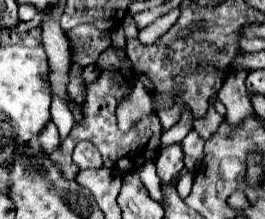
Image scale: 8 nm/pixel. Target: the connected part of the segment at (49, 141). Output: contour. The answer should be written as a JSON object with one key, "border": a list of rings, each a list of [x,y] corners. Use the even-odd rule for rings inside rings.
{"border":[[[50,122],[44,132],[38,136],[38,146],[40,150],[44,150],[44,154],[52,154],[58,146],[60,146],[60,138],[58,138],[58,130],[56,126]]]}

